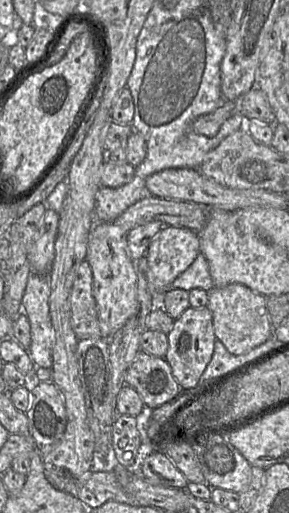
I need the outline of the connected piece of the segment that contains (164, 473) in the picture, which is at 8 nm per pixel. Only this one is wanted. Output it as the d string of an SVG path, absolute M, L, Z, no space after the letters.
M159 450L150 453L143 459L139 475L152 485L185 489L189 483L170 457Z

